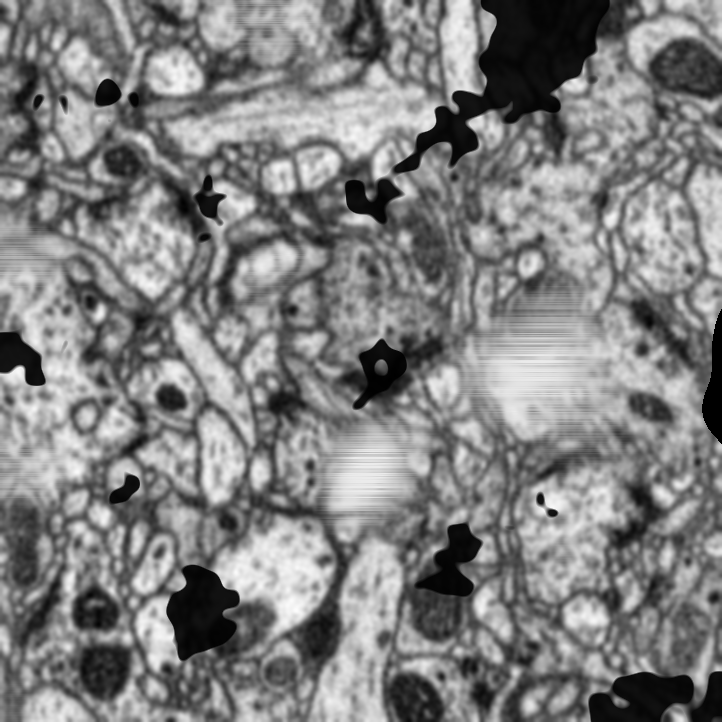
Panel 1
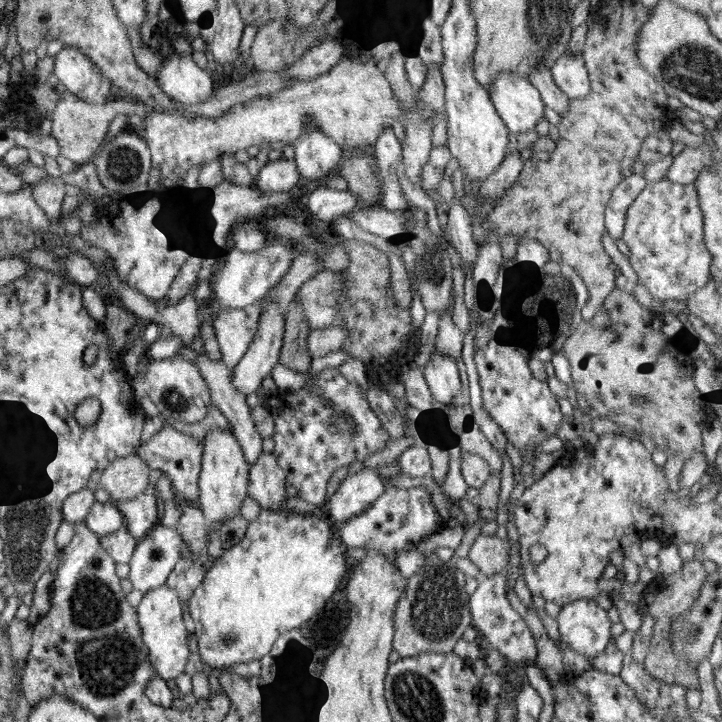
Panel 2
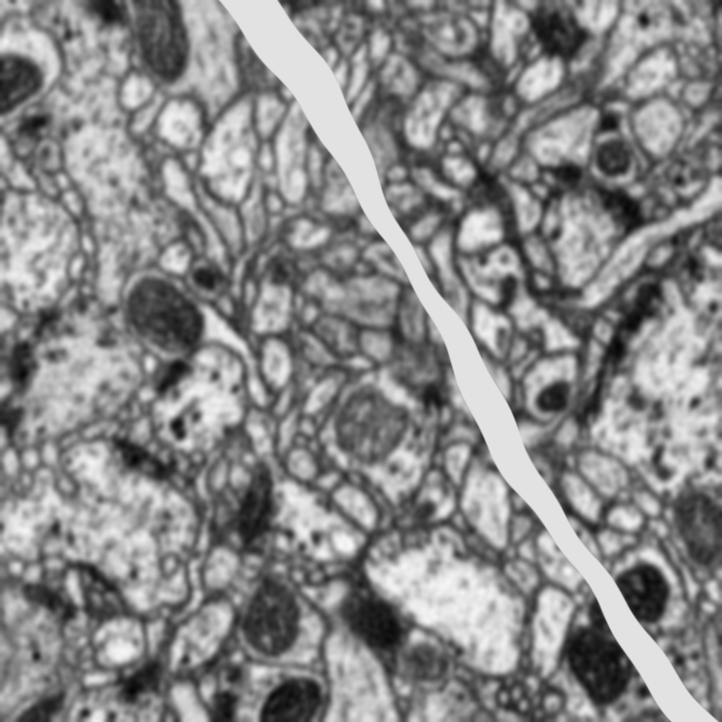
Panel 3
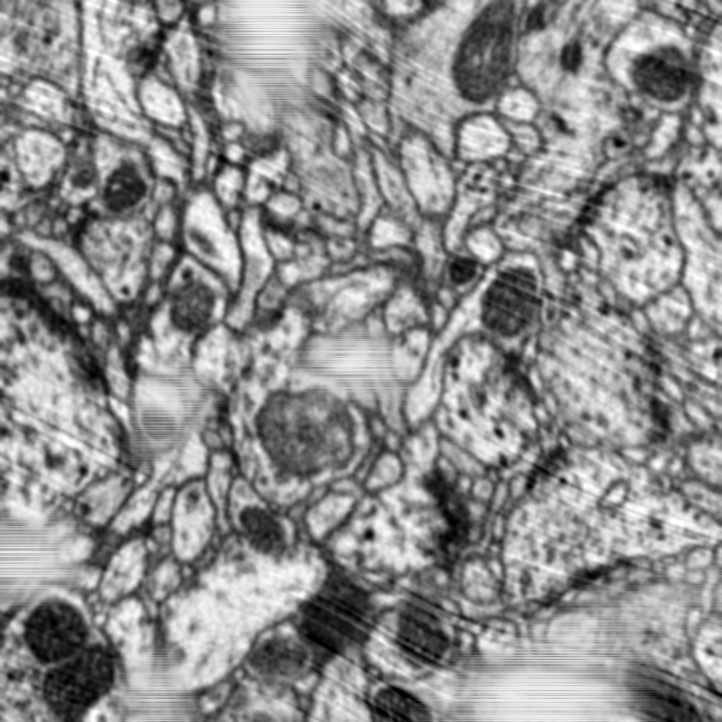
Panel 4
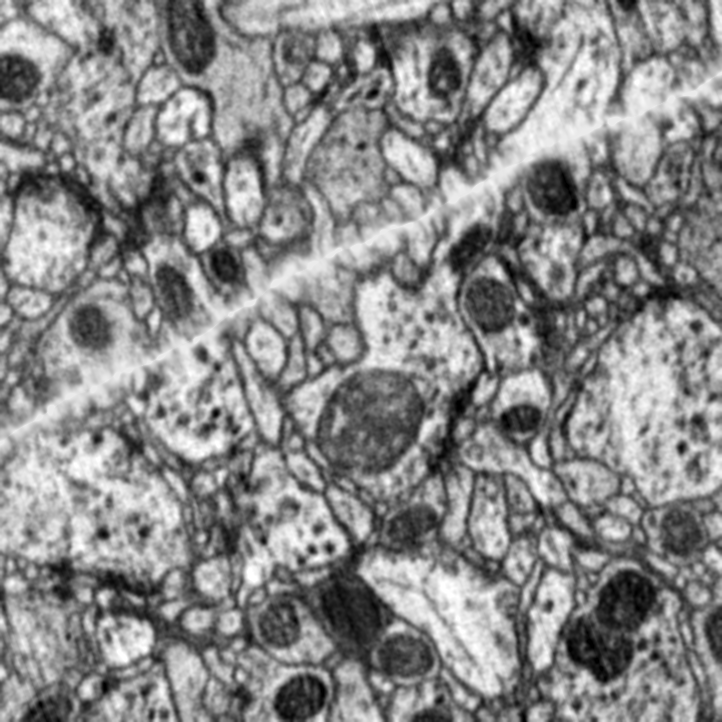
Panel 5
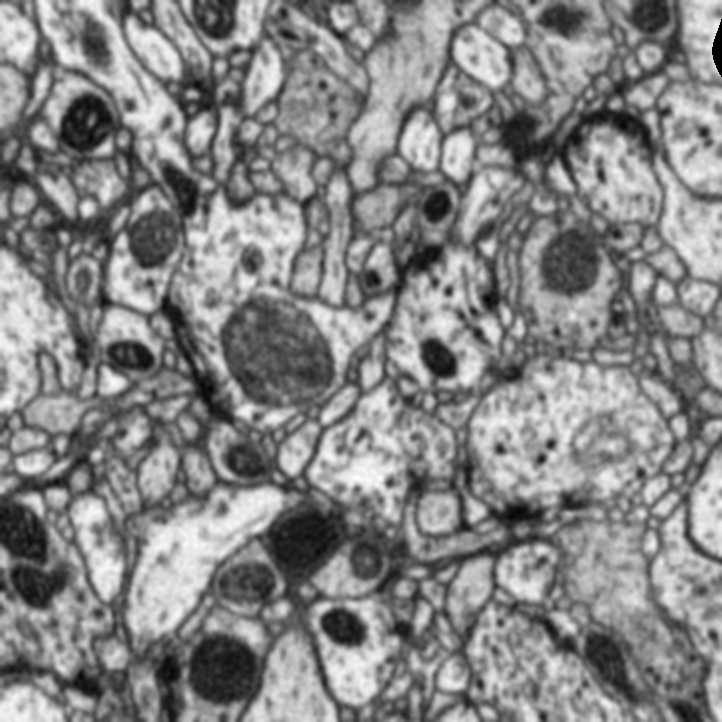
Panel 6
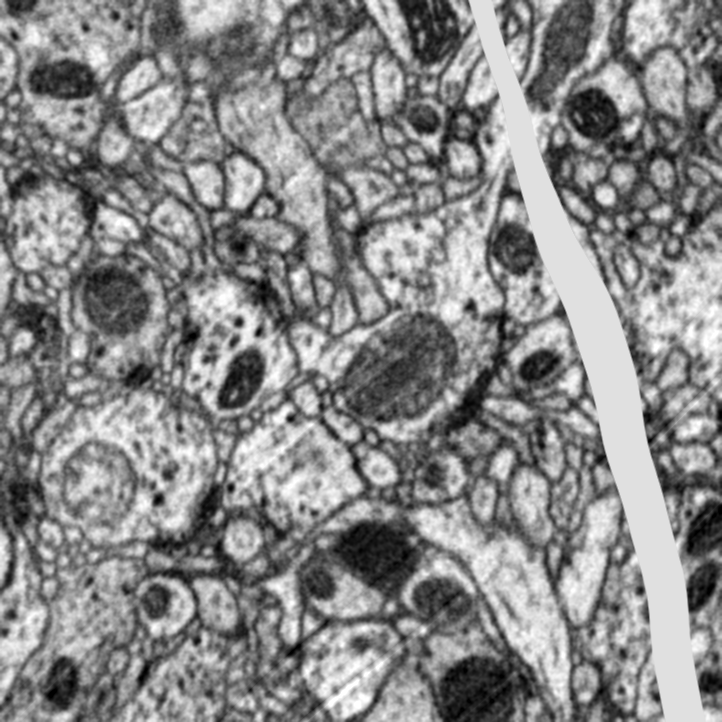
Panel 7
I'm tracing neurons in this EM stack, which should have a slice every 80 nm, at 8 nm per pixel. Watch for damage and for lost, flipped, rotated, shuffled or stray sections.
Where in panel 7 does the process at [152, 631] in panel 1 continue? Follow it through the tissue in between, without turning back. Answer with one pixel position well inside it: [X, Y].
[581, 571]

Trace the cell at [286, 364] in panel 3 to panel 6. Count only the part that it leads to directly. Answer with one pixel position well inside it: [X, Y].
[380, 272]

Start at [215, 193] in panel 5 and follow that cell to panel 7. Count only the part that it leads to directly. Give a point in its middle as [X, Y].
[194, 138]

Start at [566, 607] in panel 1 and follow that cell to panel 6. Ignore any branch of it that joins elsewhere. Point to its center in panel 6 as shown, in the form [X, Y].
[528, 570]

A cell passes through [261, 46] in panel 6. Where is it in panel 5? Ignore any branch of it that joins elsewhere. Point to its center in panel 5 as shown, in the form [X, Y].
[415, 162]

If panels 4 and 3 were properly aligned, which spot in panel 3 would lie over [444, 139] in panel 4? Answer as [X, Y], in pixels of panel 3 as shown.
[206, 129]

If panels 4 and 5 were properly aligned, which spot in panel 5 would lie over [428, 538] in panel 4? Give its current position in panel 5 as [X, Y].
[265, 528]

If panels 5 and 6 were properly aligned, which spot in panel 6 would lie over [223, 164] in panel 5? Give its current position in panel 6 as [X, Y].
[435, 102]

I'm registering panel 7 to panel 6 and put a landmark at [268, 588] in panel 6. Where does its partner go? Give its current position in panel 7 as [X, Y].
[427, 608]

